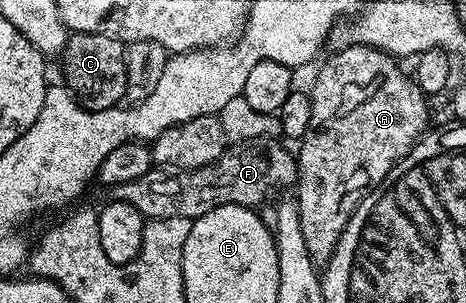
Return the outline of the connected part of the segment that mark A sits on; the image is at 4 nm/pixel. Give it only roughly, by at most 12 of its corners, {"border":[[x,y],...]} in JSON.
{"border":[[390,80],[300,144],[296,203],[315,265],[422,139],[427,94]]}

